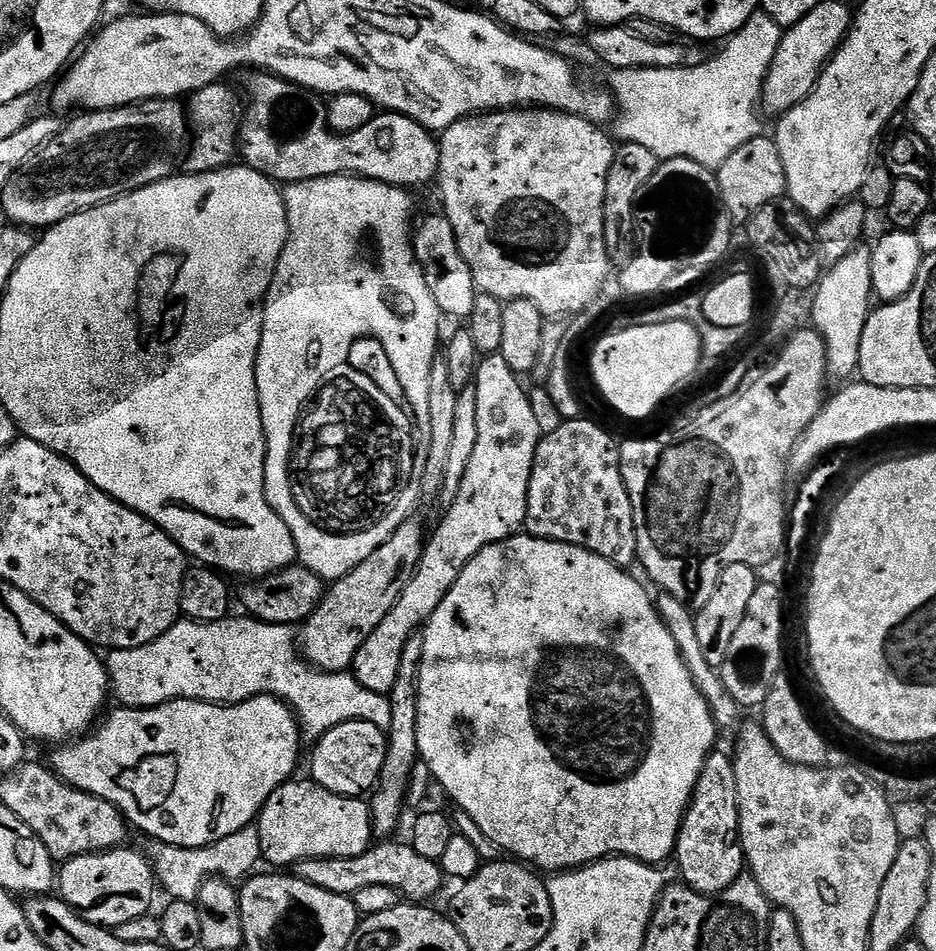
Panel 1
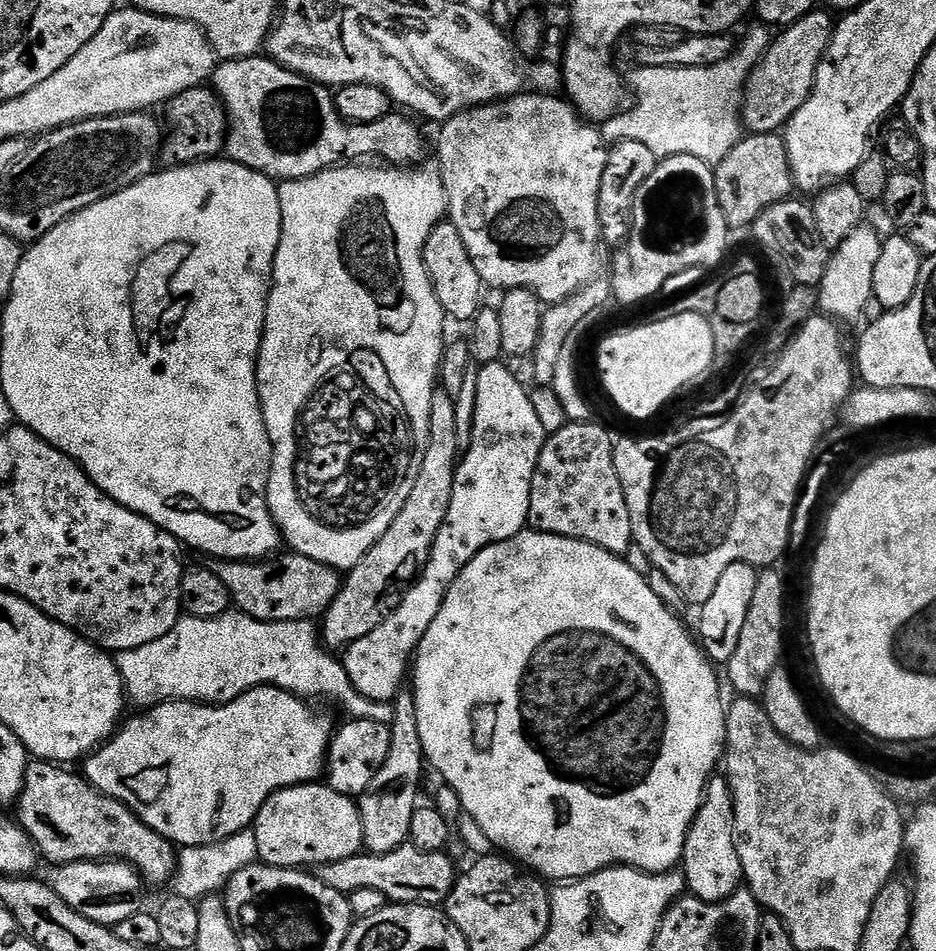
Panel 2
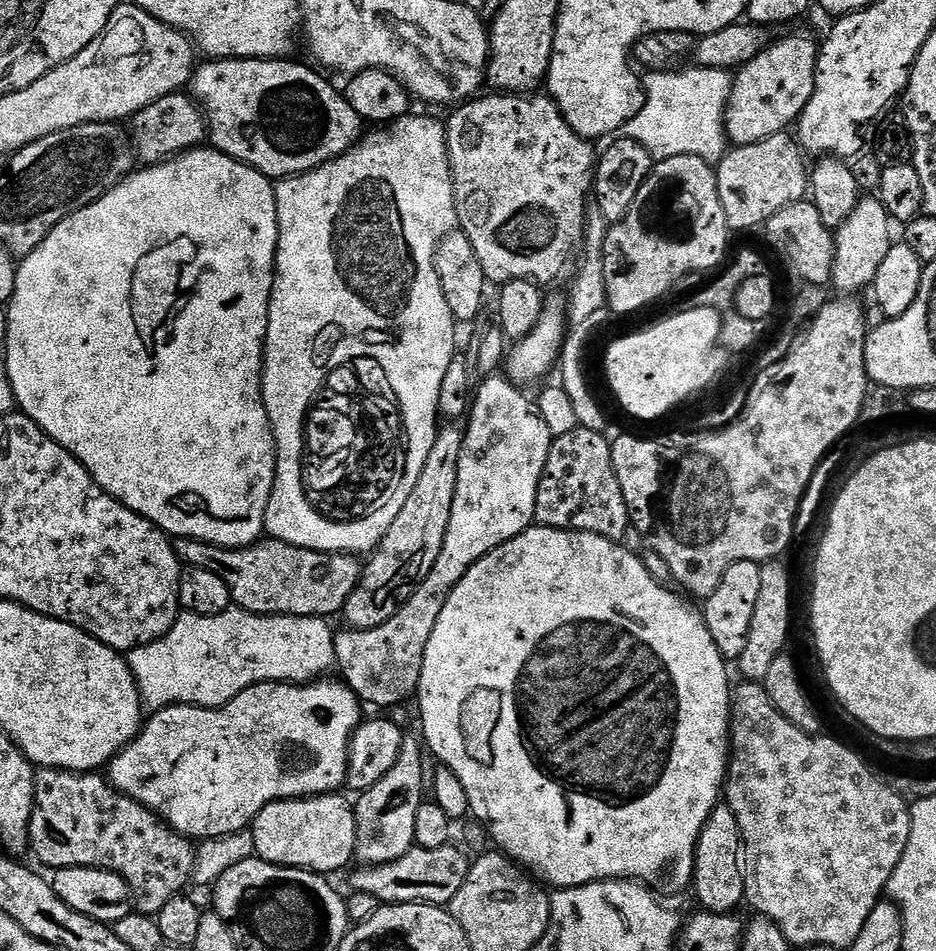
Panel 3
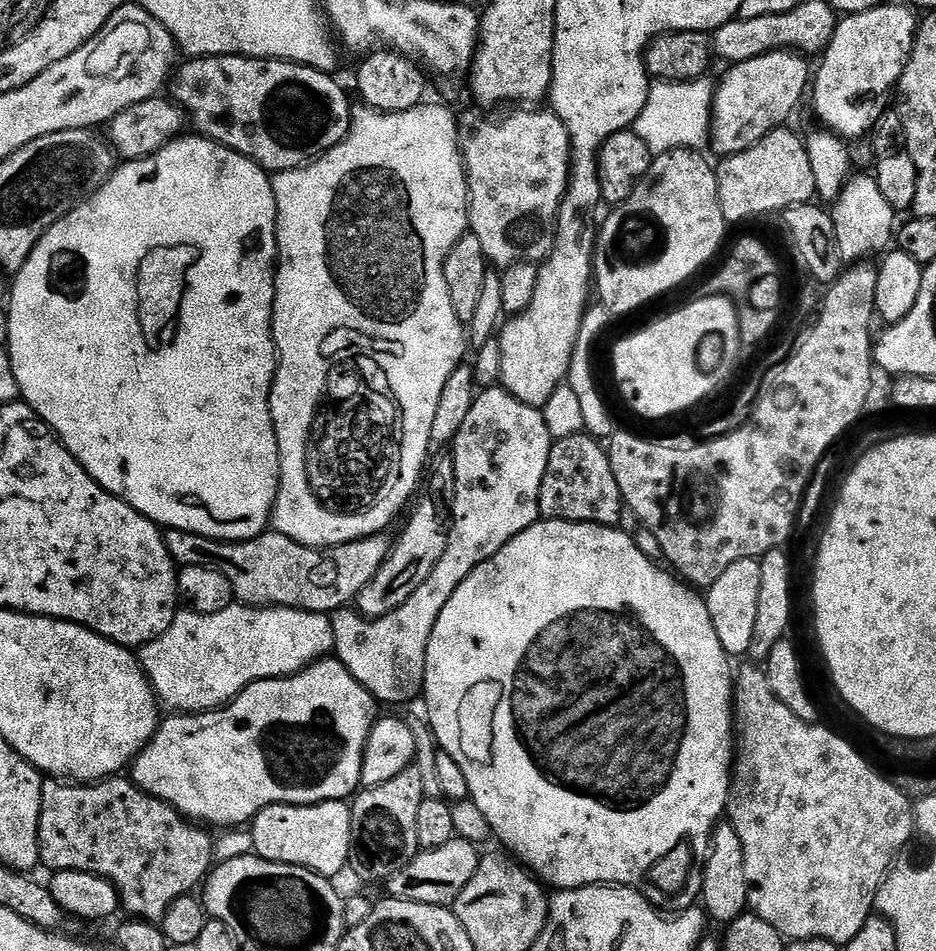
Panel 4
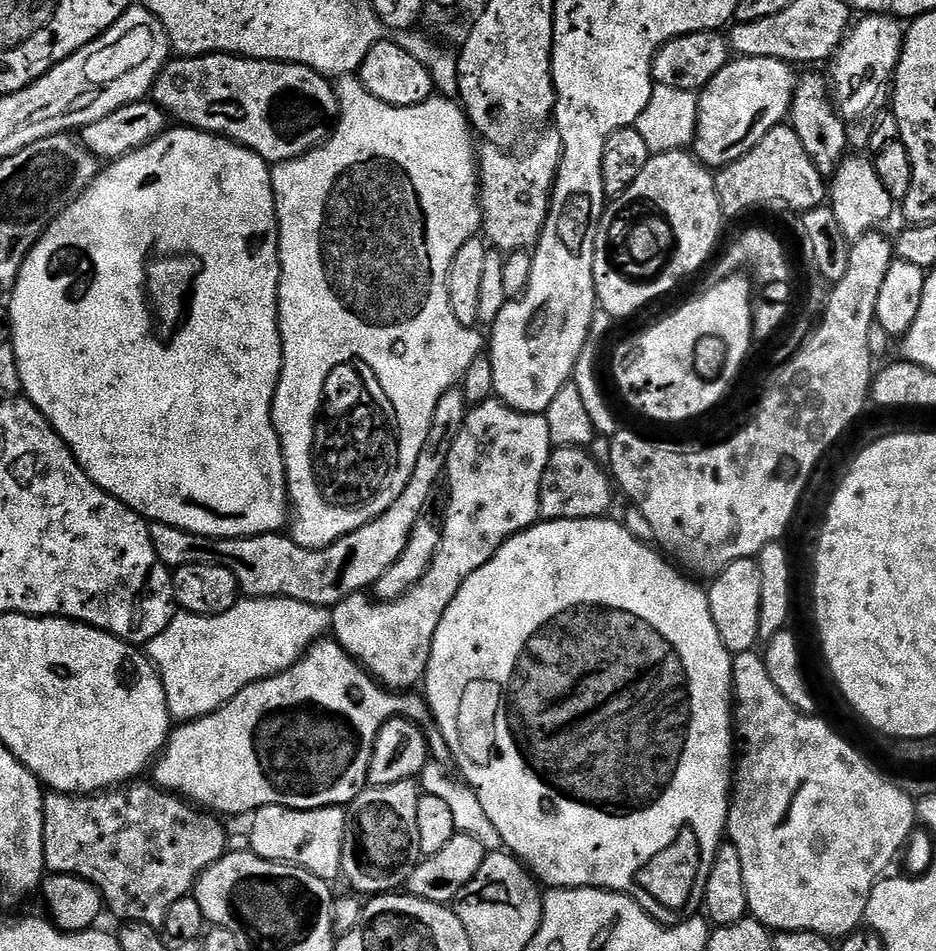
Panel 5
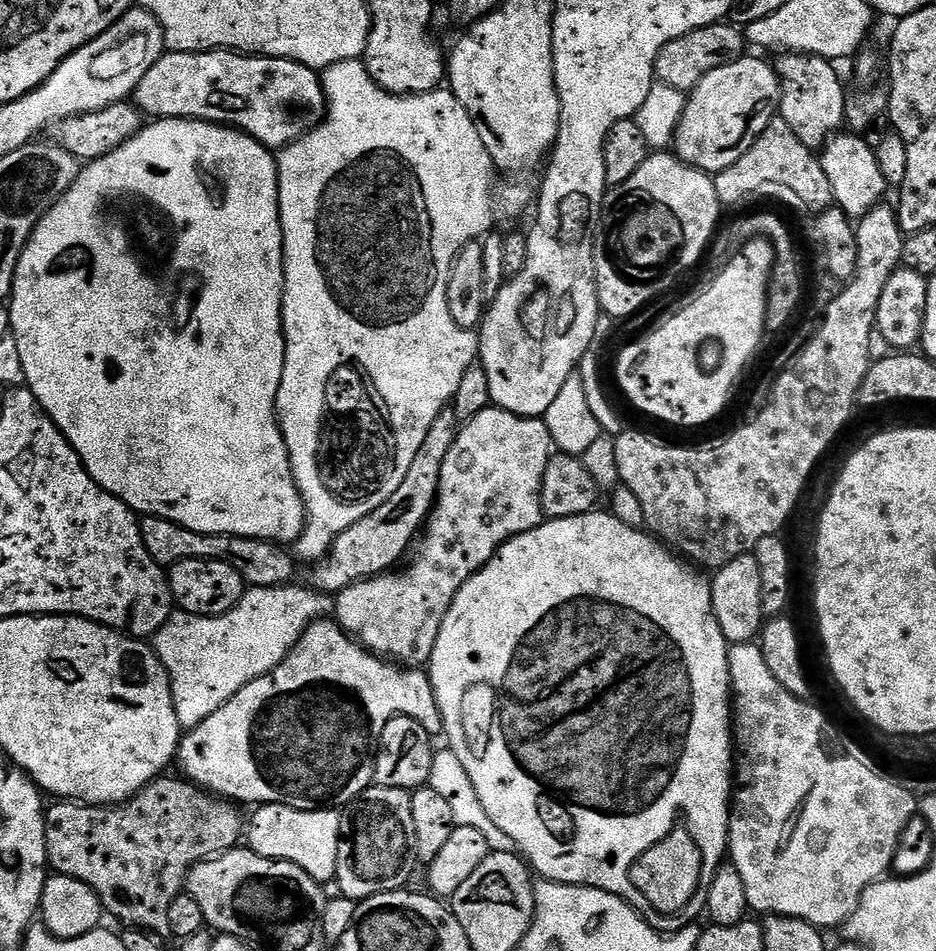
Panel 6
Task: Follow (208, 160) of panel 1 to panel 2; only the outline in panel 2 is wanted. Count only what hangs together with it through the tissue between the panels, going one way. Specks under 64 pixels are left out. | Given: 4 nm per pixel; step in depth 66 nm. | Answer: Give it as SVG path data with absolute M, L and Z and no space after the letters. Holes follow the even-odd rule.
M201 86L182 90L182 94L170 98L167 104L163 105L162 112L164 112L162 120L166 125L166 131L162 136L159 163L164 168L199 164L201 160L215 160L225 151L228 138L228 114L224 110L223 102L211 87Z

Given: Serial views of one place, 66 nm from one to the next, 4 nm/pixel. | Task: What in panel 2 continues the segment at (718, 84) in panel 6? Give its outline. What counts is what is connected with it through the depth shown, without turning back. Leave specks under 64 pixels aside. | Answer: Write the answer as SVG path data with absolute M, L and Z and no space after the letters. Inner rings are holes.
M820 11L807 12L797 24L783 29L768 45L768 52L752 71L742 105L742 124L749 133L779 133L812 92L816 84L816 71L832 44L834 31L834 20L827 16L827 11Z

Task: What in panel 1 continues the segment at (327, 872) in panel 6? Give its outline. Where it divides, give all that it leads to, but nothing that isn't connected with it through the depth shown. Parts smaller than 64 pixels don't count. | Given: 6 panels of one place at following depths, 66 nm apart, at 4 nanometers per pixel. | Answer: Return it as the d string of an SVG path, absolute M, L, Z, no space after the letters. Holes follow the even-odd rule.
M293 778L275 788L259 814L255 828L261 838L263 863L295 866L301 860L310 858L354 858L362 854L374 840L371 807L363 799L355 796L339 796L312 783L311 779L300 779Z

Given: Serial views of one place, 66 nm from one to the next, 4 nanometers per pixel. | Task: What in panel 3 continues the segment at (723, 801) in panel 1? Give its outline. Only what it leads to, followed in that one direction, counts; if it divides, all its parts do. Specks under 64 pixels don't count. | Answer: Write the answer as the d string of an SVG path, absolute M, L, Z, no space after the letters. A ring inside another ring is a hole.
M721 802L710 814L708 821L702 826L700 837L696 843L696 857L692 866L691 891L696 891L700 899L699 907L706 912L722 912L732 914L737 911L739 904L745 903L744 899L744 869L742 867L742 845L740 831L734 814L728 809L727 803Z

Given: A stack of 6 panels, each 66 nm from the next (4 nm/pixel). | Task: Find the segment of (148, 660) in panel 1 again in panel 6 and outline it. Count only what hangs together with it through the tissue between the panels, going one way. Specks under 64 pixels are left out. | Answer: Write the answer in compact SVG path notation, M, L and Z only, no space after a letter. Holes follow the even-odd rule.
M299 582L269 588L249 587L244 597L221 616L191 616L189 612L173 611L171 618L156 631L154 651L170 678L174 714L178 714L181 729L197 728L206 722L206 718L210 718L210 714L214 714L214 710L226 706L226 702L230 702L238 690L273 672L286 658L286 654L290 654L306 629L315 620L331 617L333 612L334 600L329 593L318 592L311 586L303 588Z

